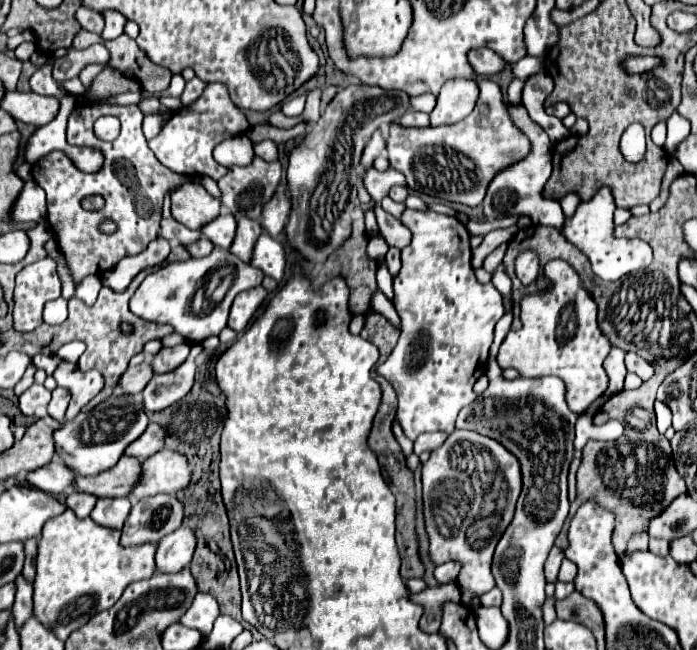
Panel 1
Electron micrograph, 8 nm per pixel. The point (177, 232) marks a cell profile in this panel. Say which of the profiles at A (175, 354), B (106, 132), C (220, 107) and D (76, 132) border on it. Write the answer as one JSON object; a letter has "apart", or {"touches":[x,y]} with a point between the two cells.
{"A":"apart","B":"apart","C":"apart","D":{"touches":[159,227]}}

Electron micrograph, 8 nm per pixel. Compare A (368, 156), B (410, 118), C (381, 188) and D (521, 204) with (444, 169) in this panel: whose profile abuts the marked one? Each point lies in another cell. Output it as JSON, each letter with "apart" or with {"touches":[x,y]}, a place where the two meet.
{"A":{"touches":[385,145]},"B":{"touches":[412,127]},"C":{"touches":[401,172]},"D":{"touches":[517,161]}}

